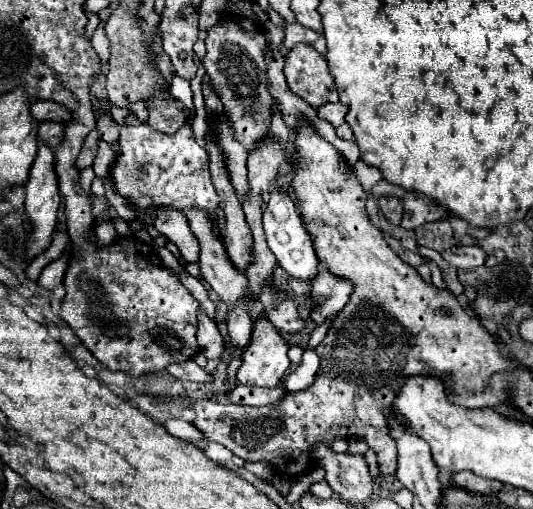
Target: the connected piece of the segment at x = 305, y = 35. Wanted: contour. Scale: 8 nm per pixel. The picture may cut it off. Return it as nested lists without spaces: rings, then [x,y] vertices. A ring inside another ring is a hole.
[[[300,23],[286,25],[286,37],[284,37],[286,49],[292,49],[298,43],[314,43],[316,39],[318,39],[318,33],[312,33],[310,29],[304,29]]]

